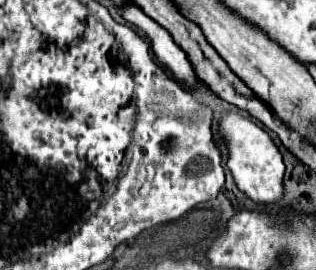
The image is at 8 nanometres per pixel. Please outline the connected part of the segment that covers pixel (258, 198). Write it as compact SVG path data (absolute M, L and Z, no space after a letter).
M225 112L219 122L219 134L229 144L229 170L235 178L235 184L241 192L245 192L251 200L259 204L275 204L283 196L283 158L271 140L271 136L257 126L251 118L241 116L239 112Z

